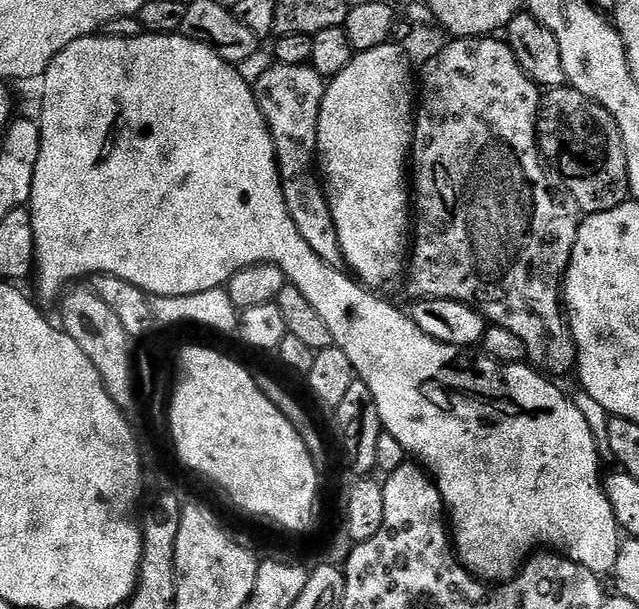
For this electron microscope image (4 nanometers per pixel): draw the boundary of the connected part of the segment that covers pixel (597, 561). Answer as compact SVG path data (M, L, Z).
M104 33L87 35L85 39L74 41L54 57L42 76L44 83L44 104L40 107L40 156L34 169L34 185L30 210L34 225L34 245L36 246L35 270L40 271L40 291L46 298L52 299L61 294L65 285L75 284L83 275L113 275L138 285L138 289L147 291L149 296L165 295L182 297L190 293L202 293L215 287L224 287L234 273L255 263L272 263L282 269L289 284L314 305L318 317L326 321L330 328L330 337L355 369L358 379L369 386L377 403L383 430L392 434L400 442L407 454L415 462L423 465L428 474L436 481L436 487L444 498L447 518L450 520L450 534L454 540L454 550L461 563L489 585L503 585L509 579L515 579L520 568L537 549L551 549L565 559L572 559L578 565L590 569L596 575L604 577L615 572L616 557L620 552L622 532L616 523L614 509L602 486L600 475L600 455L596 452L596 439L592 436L592 427L588 419L555 387L549 376L539 372L527 362L499 363L476 349L459 347L438 341L420 328L411 317L404 315L392 303L379 299L379 294L361 285L347 270L332 267L318 257L318 253L308 250L306 237L298 233L290 209L286 209L286 197L282 193L280 170L276 160L276 150L268 123L262 117L256 100L256 92L239 75L237 68L228 63L214 49L198 41L190 41L182 34L154 35L145 33L133 39L114 39Z

